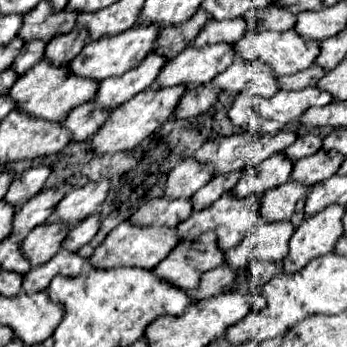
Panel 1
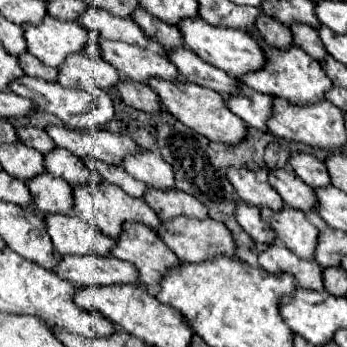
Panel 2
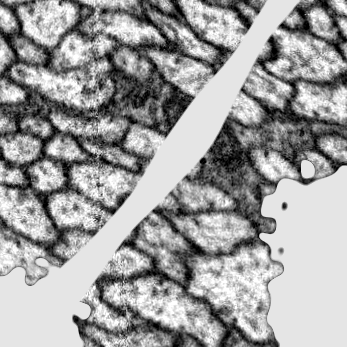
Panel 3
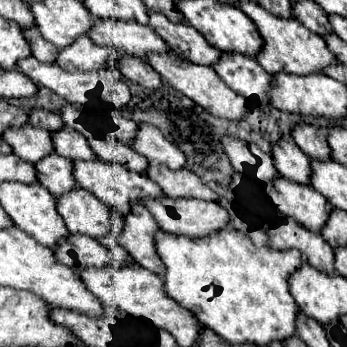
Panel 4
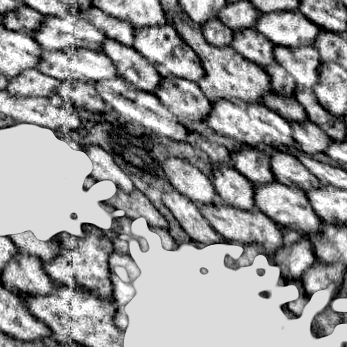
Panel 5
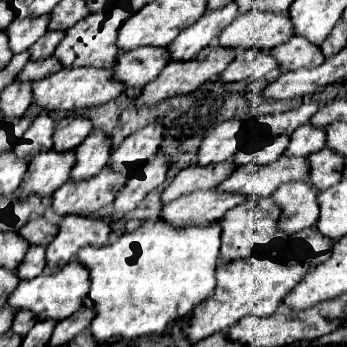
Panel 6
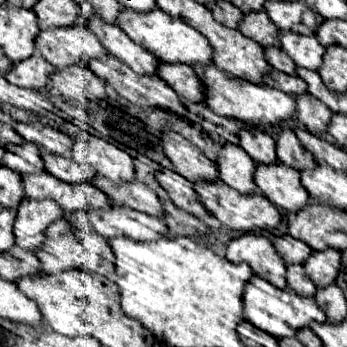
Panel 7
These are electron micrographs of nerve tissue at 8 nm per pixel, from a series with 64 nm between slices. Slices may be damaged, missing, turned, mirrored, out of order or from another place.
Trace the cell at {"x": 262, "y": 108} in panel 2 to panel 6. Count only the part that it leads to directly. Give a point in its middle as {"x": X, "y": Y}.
{"x": 136, "y": 69}

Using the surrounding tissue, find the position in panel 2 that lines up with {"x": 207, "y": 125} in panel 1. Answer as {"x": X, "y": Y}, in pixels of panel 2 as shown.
{"x": 137, "y": 127}

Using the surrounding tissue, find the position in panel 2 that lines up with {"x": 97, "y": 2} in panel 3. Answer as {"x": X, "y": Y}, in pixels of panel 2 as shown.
{"x": 96, "y": 25}

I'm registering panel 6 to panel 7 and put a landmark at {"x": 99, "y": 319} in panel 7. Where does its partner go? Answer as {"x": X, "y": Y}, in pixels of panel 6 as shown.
{"x": 238, "y": 296}

